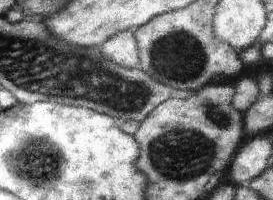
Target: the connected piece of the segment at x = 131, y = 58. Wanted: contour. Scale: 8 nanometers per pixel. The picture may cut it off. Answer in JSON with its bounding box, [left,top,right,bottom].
[99,28,139,68]

